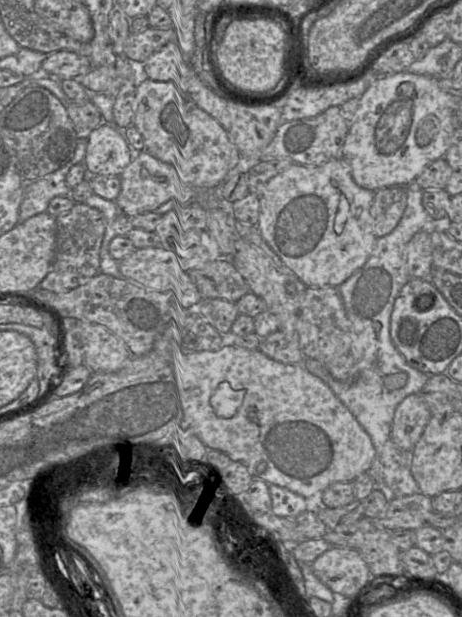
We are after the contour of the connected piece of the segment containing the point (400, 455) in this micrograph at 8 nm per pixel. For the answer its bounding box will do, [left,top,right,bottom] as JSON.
[302,185,432,501]

